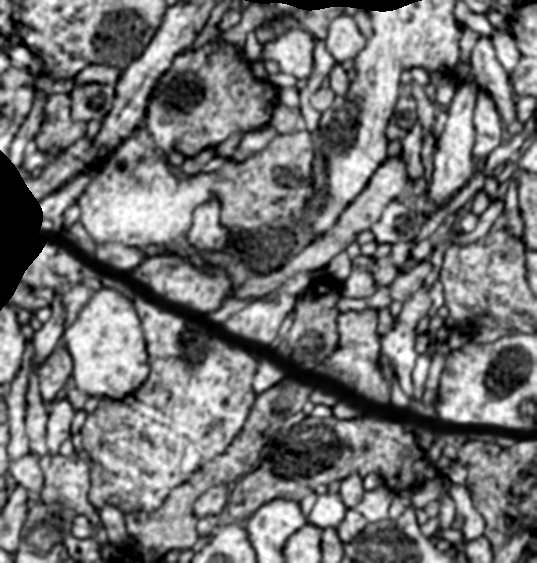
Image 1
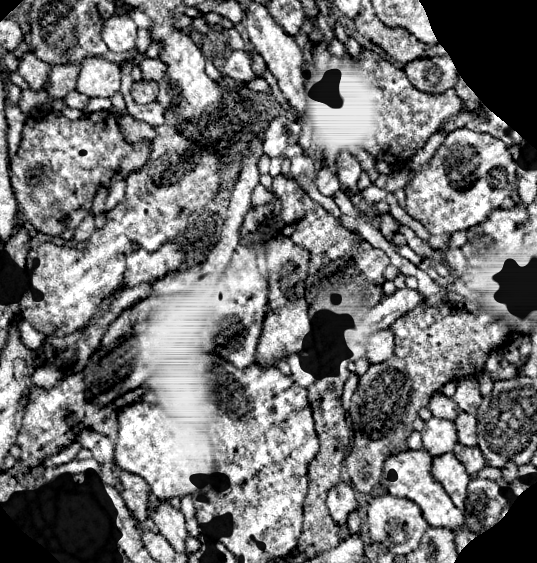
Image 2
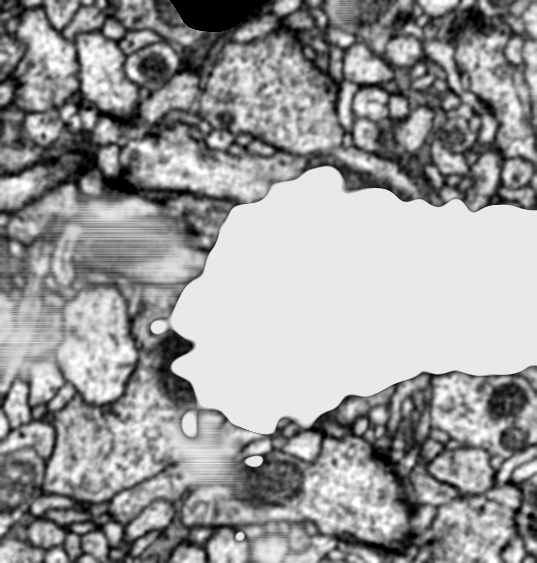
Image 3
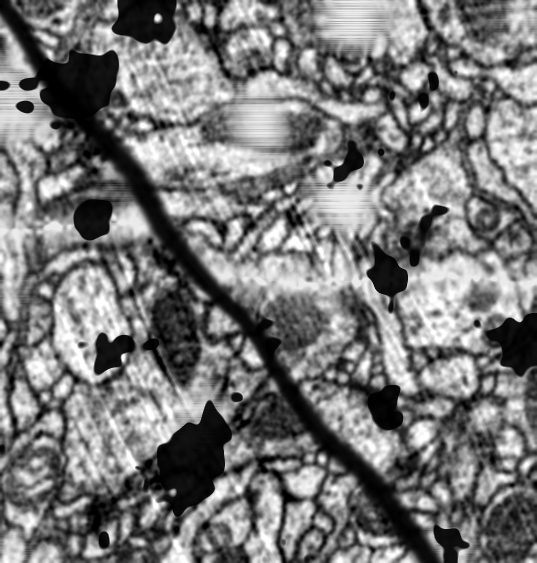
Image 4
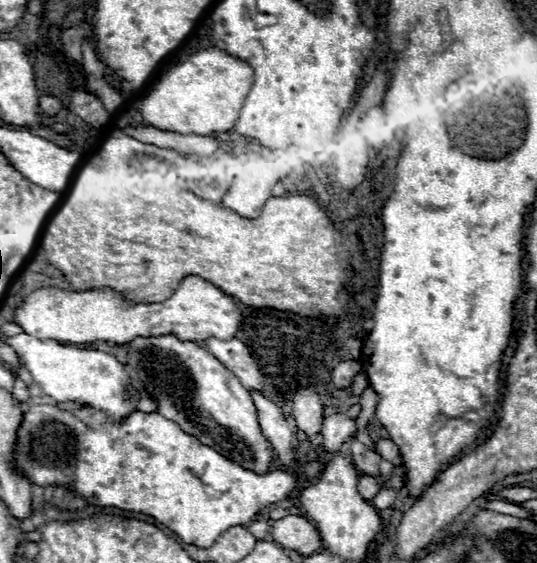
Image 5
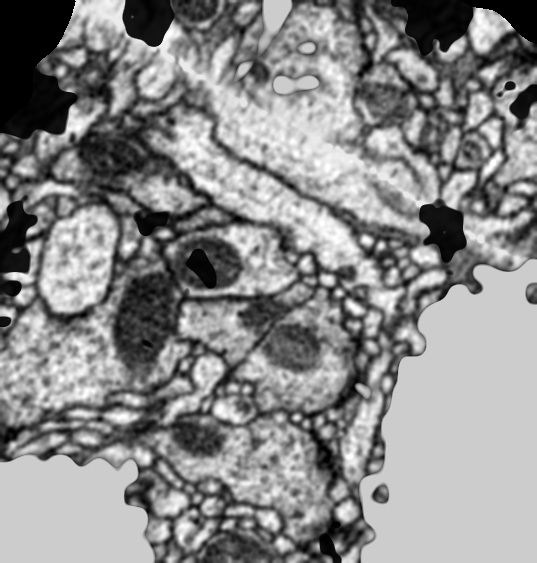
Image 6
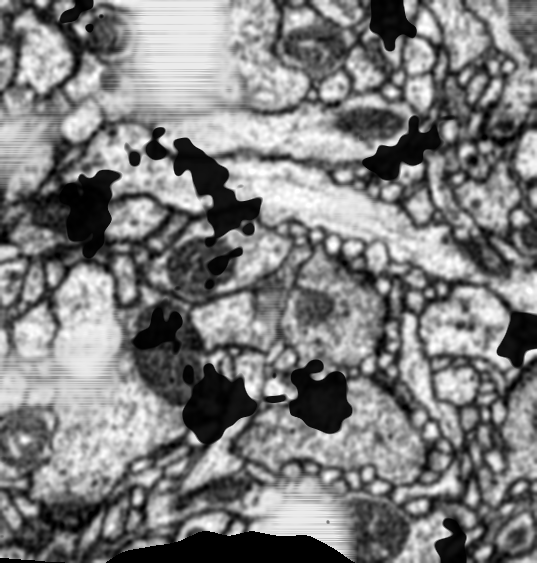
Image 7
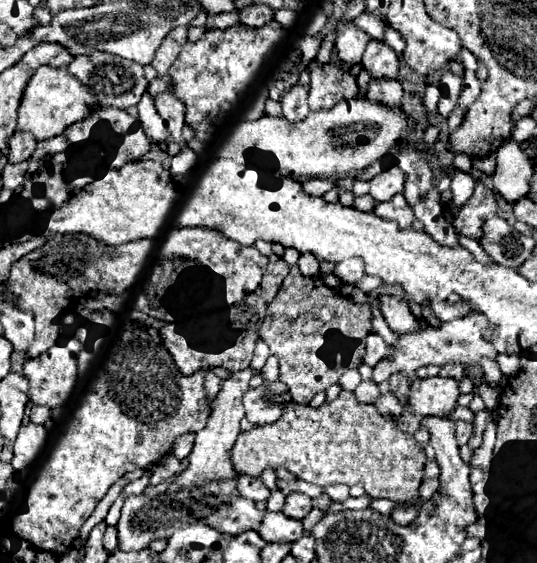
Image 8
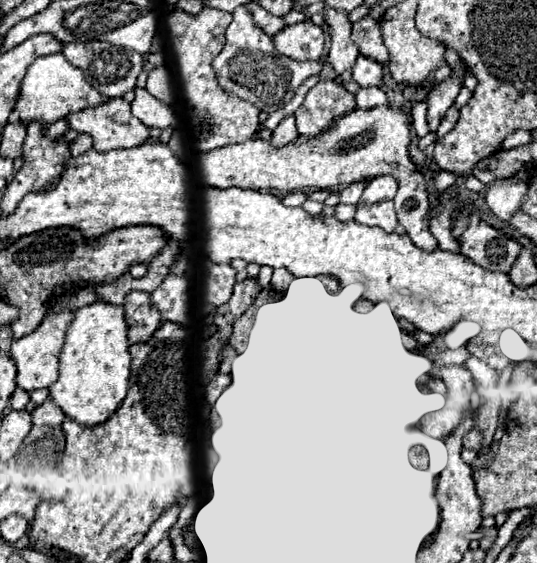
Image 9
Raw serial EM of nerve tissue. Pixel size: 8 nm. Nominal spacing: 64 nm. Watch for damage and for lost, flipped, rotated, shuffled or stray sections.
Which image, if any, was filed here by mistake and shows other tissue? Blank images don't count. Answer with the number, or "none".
5

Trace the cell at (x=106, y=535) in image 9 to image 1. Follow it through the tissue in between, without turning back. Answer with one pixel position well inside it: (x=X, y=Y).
(x=192, y=407)

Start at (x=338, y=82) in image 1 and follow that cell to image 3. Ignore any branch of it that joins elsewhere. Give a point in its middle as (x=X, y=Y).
(x=398, y=104)

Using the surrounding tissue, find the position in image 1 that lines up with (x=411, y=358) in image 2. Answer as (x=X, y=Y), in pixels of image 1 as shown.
(x=357, y=436)

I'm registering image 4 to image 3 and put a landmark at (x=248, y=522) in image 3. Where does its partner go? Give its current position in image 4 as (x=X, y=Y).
(x=281, y=456)

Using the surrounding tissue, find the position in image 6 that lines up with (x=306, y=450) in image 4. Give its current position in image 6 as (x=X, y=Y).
(x=193, y=475)

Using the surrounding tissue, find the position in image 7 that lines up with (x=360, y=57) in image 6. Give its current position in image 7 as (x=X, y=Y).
(x=277, y=16)

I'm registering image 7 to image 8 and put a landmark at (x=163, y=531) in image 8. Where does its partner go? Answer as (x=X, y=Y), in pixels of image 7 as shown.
(x=183, y=517)

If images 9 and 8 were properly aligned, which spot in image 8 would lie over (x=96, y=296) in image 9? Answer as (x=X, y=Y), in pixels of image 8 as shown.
(x=104, y=311)

